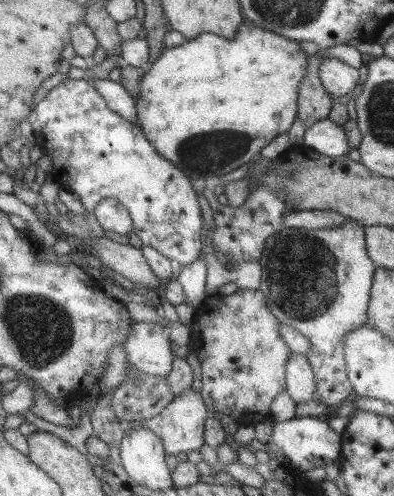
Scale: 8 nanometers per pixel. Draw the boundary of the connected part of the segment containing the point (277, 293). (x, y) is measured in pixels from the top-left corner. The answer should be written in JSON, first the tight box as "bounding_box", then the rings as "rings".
{"bounding_box":[257,218,375,408],"rings":[[[346,218],[339,219],[334,226],[325,229],[305,229],[282,227],[271,234],[265,242],[261,258],[257,261],[261,267],[261,280],[258,290],[264,295],[266,306],[278,322],[294,327],[308,338],[310,350],[304,354],[306,362],[314,371],[314,396],[312,400],[337,408],[342,400],[354,395],[352,384],[348,380],[344,360],[344,337],[366,322],[369,290],[373,280],[375,266],[364,242],[364,225]]]}

